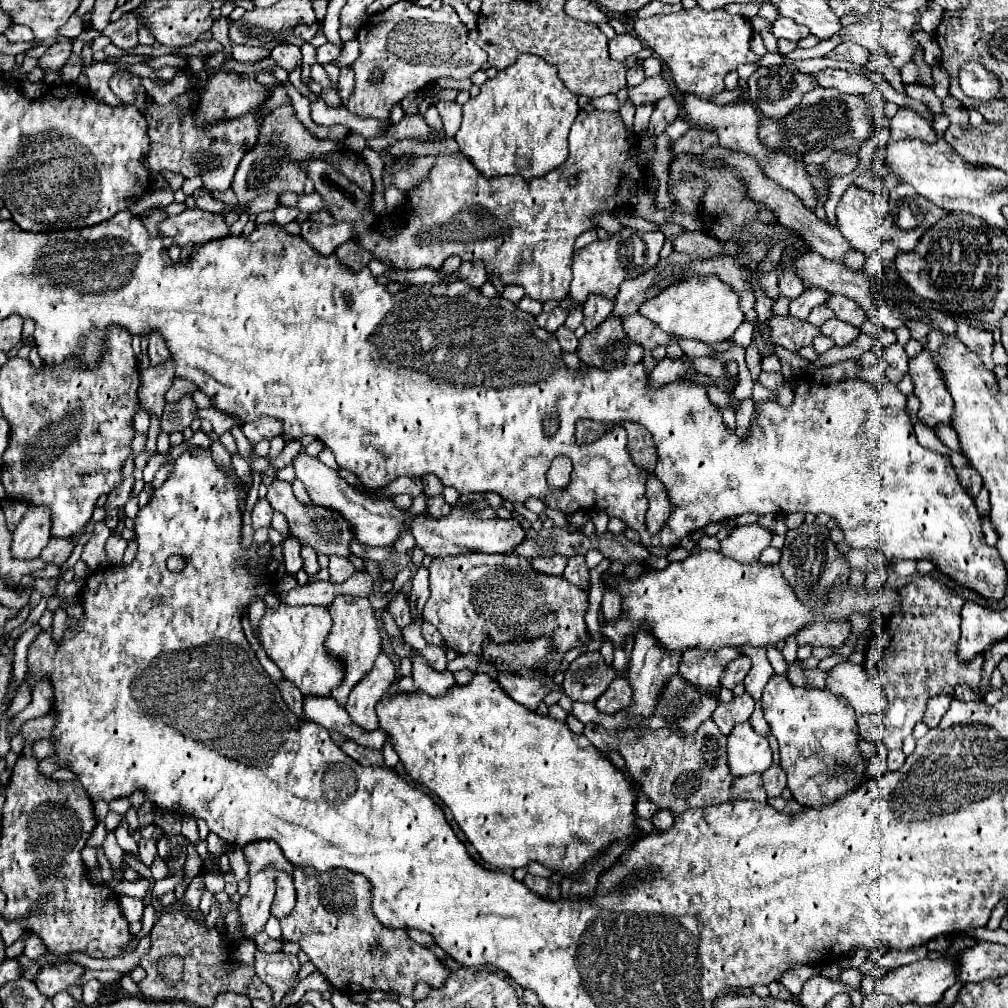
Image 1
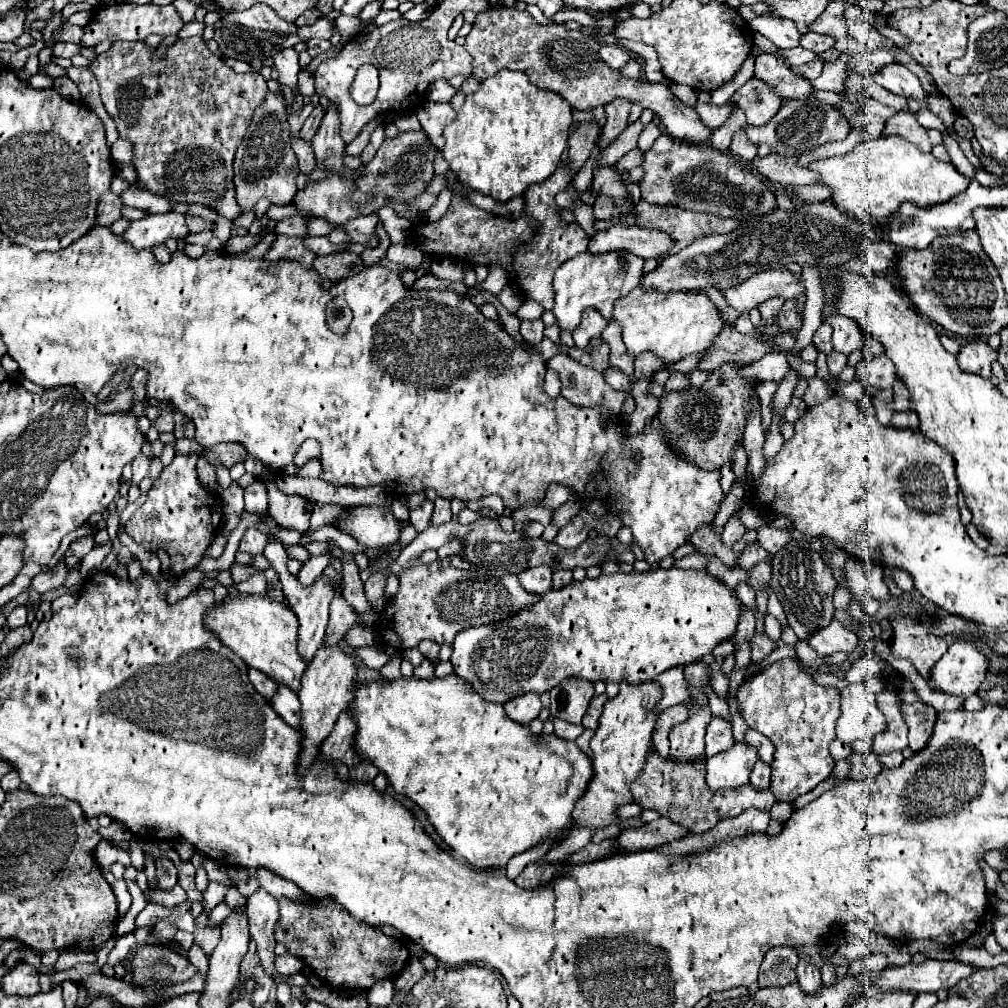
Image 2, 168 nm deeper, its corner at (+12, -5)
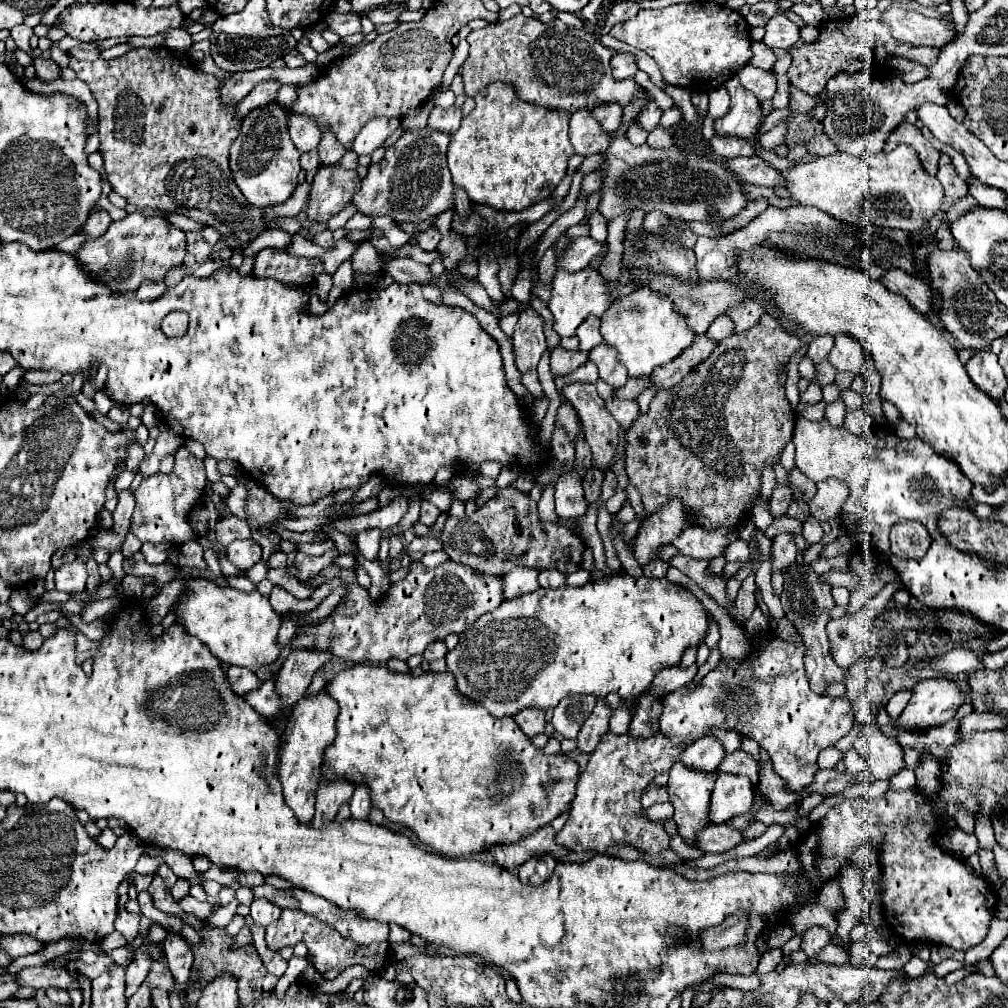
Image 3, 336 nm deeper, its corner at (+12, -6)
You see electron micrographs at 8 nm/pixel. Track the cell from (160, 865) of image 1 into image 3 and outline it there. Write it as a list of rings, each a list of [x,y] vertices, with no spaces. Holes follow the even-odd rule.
[[[146,942],[140,948],[136,948],[136,960],[126,968],[126,998],[130,998],[140,988],[140,984],[146,980],[150,972],[152,960],[144,952],[144,948],[146,948]]]

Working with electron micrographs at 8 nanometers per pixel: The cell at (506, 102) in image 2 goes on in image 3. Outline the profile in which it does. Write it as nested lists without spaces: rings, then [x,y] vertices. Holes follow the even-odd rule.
[[[490,84],[482,92],[476,94],[476,108],[470,116],[464,116],[460,130],[452,136],[448,146],[448,168],[452,172],[452,180],[458,188],[462,188],[472,202],[488,204],[496,210],[526,210],[532,204],[550,198],[552,190],[568,172],[568,160],[574,154],[574,148],[568,138],[568,112],[548,112],[548,108],[540,108],[534,104],[524,104],[516,100],[514,88],[506,84]]]

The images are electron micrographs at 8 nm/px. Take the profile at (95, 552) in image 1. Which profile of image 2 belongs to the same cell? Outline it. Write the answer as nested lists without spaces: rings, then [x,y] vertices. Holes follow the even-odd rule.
[[[84,535],[84,537],[70,543],[68,555],[74,555],[74,557],[82,559],[82,557],[86,557],[86,553],[92,551],[92,547],[94,547],[94,535]]]

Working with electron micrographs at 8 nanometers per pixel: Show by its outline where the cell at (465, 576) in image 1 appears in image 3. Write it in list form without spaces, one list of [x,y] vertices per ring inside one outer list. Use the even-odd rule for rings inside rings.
[[[452,560],[434,570],[428,570],[422,562],[412,562],[410,574],[404,580],[394,582],[378,602],[374,602],[368,590],[358,584],[354,570],[344,570],[334,564],[320,570],[306,586],[318,588],[334,578],[340,578],[348,592],[318,626],[298,632],[290,642],[290,650],[326,650],[328,642],[332,654],[356,664],[386,664],[390,658],[408,660],[414,654],[422,654],[432,640],[444,640],[448,634],[462,634],[482,614],[498,608],[504,600],[498,576],[482,574]]]

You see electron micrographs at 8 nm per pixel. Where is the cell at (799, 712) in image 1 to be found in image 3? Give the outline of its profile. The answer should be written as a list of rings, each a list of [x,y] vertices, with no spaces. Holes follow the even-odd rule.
[[[798,634],[792,642],[782,640],[778,636],[772,638],[772,642],[764,644],[760,648],[760,654],[754,658],[746,658],[744,662],[736,660],[724,660],[720,658],[718,666],[710,670],[696,686],[692,688],[678,688],[662,698],[662,714],[660,714],[660,734],[664,734],[672,744],[686,746],[688,742],[696,742],[702,736],[708,736],[710,730],[724,728],[734,730],[740,736],[752,738],[758,742],[760,748],[764,748],[770,754],[770,760],[774,764],[774,772],[782,776],[782,780],[788,784],[792,792],[800,792],[806,786],[812,784],[814,774],[818,772],[816,758],[820,750],[834,746],[842,736],[846,736],[854,724],[854,714],[848,698],[832,698],[832,696],[816,696],[806,680],[806,668],[804,668],[804,656],[806,646],[804,638]]]

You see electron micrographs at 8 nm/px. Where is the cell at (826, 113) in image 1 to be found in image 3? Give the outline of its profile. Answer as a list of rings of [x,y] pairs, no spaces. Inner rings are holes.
[[[824,134],[824,136],[814,136],[812,140],[808,140],[806,150],[808,150],[808,154],[814,154],[814,156],[830,156],[836,152],[836,146]]]

